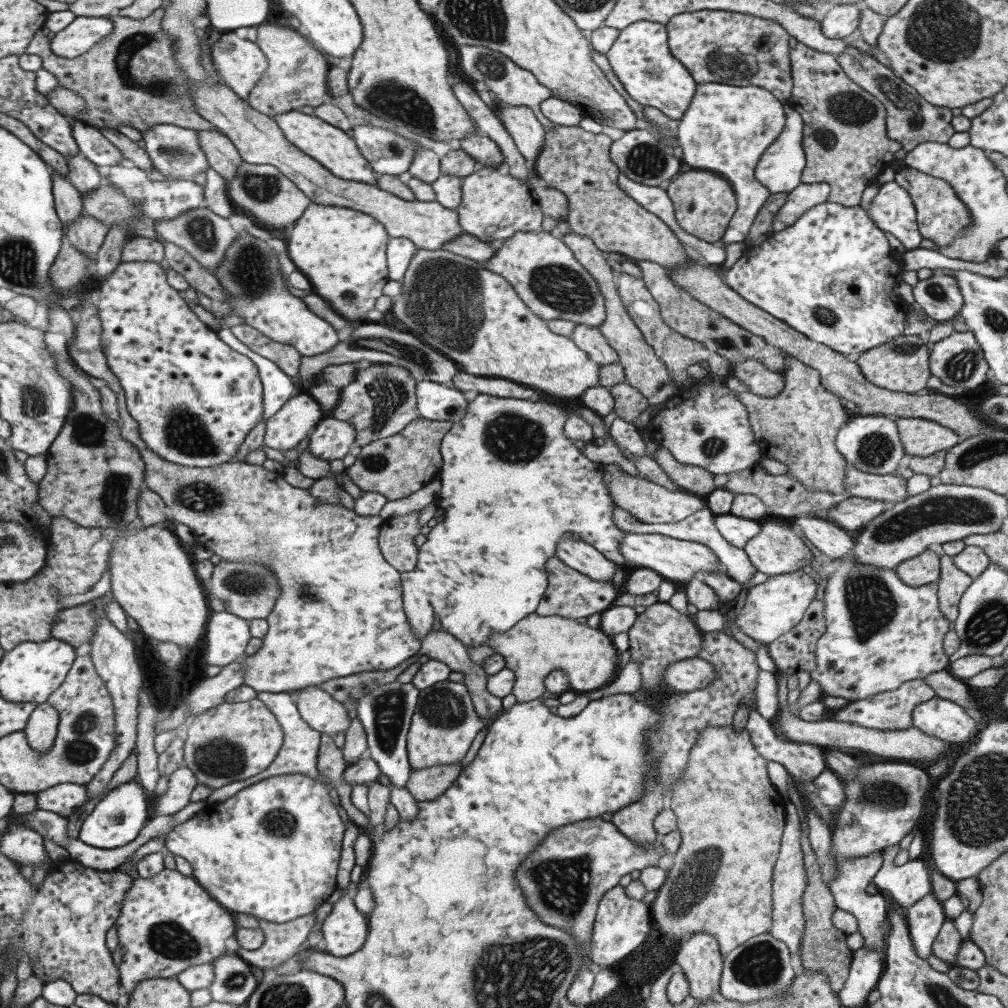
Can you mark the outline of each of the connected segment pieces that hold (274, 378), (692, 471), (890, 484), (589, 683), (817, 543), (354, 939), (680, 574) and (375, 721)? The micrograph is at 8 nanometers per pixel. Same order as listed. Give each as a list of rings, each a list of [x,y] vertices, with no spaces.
[[[221,328],[219,335],[229,346],[257,363],[264,384],[264,420],[275,416],[289,399],[297,396],[302,391],[298,382],[290,377],[276,361],[261,356],[260,353],[249,348],[235,336],[231,328]]]
[[[656,445],[652,459],[677,487],[689,493],[704,497],[716,489],[710,472],[701,467],[679,464],[665,447]]]
[[[846,465],[843,490],[849,497],[858,497],[893,506],[908,498],[906,479],[894,474],[869,474]]]
[[[534,612],[525,616],[510,631],[495,633],[486,642],[494,654],[505,657],[505,668],[514,674],[511,694],[517,703],[529,702],[543,693],[544,676],[553,669],[562,670],[573,691],[594,691],[614,680],[619,652],[599,629],[578,624],[575,620],[560,616],[537,616]]]
[[[799,515],[790,519],[793,525],[816,548],[830,559],[841,559],[852,551],[854,540],[844,529],[819,516]]]
[[[347,894],[340,898],[333,905],[331,913],[323,922],[322,952],[333,956],[346,957],[363,949],[369,936],[370,920],[368,917],[368,914],[357,908],[354,898],[349,897]]]
[[[623,532],[621,534],[623,534],[623,537],[621,537],[622,540],[619,543],[619,552],[625,558],[626,564],[635,569],[649,568],[664,579],[683,583],[695,578],[699,572],[726,574],[725,567],[717,560],[717,556],[704,544],[677,540],[659,534]]]
[[[396,680],[393,684],[378,686],[367,696],[360,698],[356,704],[348,705],[363,727],[367,729],[368,756],[377,762],[383,775],[391,780],[392,785],[401,788],[407,786],[411,778],[411,770],[413,770],[408,757],[408,732],[420,696],[420,690],[412,682],[403,684]]]

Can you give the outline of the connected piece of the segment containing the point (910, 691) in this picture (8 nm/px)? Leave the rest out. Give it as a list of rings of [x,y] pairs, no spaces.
[[[923,679],[908,680],[901,683],[895,690],[847,702],[842,709],[835,712],[833,720],[852,722],[857,726],[874,728],[875,730],[907,730],[912,726],[913,708],[935,696],[933,689]]]

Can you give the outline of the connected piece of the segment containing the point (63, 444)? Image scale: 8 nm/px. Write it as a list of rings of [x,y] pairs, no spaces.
[[[52,351],[62,377],[67,377],[73,384],[76,405],[68,414],[61,434],[48,450],[47,474],[40,482],[40,502],[51,517],[67,517],[88,528],[127,529],[140,523],[140,494],[147,489],[146,462],[129,439],[122,435],[121,424],[111,420],[102,407],[102,392],[93,386],[93,382],[75,372],[75,368],[61,356]]]

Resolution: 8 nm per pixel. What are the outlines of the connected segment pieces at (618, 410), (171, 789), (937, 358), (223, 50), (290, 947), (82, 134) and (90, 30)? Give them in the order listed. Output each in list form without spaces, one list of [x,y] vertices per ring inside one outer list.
[[[624,381],[618,382],[609,387],[610,395],[614,400],[613,412],[615,418],[623,419],[623,422],[634,424],[636,416],[646,408],[646,396],[643,396],[638,389],[629,386]]]
[[[186,766],[169,777],[167,791],[151,802],[151,818],[177,814],[192,802],[193,791],[200,784],[199,779]]]
[[[953,331],[943,340],[933,343],[933,348],[931,348],[931,352],[928,354],[928,367],[930,374],[939,378],[943,384],[954,386],[961,391],[972,390],[985,382],[985,372],[989,370],[981,347],[976,342],[971,331]]]
[[[225,34],[212,45],[217,75],[239,97],[248,99],[268,72],[268,57],[256,42]]]
[[[315,913],[281,924],[268,924],[261,920],[260,927],[266,934],[264,945],[257,950],[247,950],[234,938],[229,940],[229,953],[241,957],[262,971],[281,967],[307,948],[307,938],[315,924]]]
[[[77,120],[72,126],[72,133],[76,137],[81,153],[93,164],[110,167],[129,164],[121,149],[115,146],[99,128]]]
[[[79,16],[52,38],[52,52],[65,59],[85,56],[111,36],[113,27],[115,24],[109,17]]]

